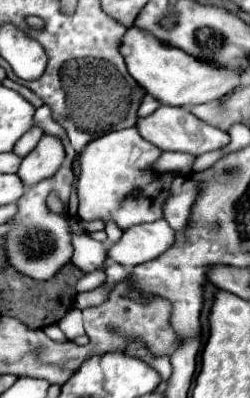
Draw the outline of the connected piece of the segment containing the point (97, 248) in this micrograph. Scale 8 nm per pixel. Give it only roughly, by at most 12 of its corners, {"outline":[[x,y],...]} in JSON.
{"outline":[[73,233],[71,263],[89,273],[105,261],[107,249],[91,235]]}

